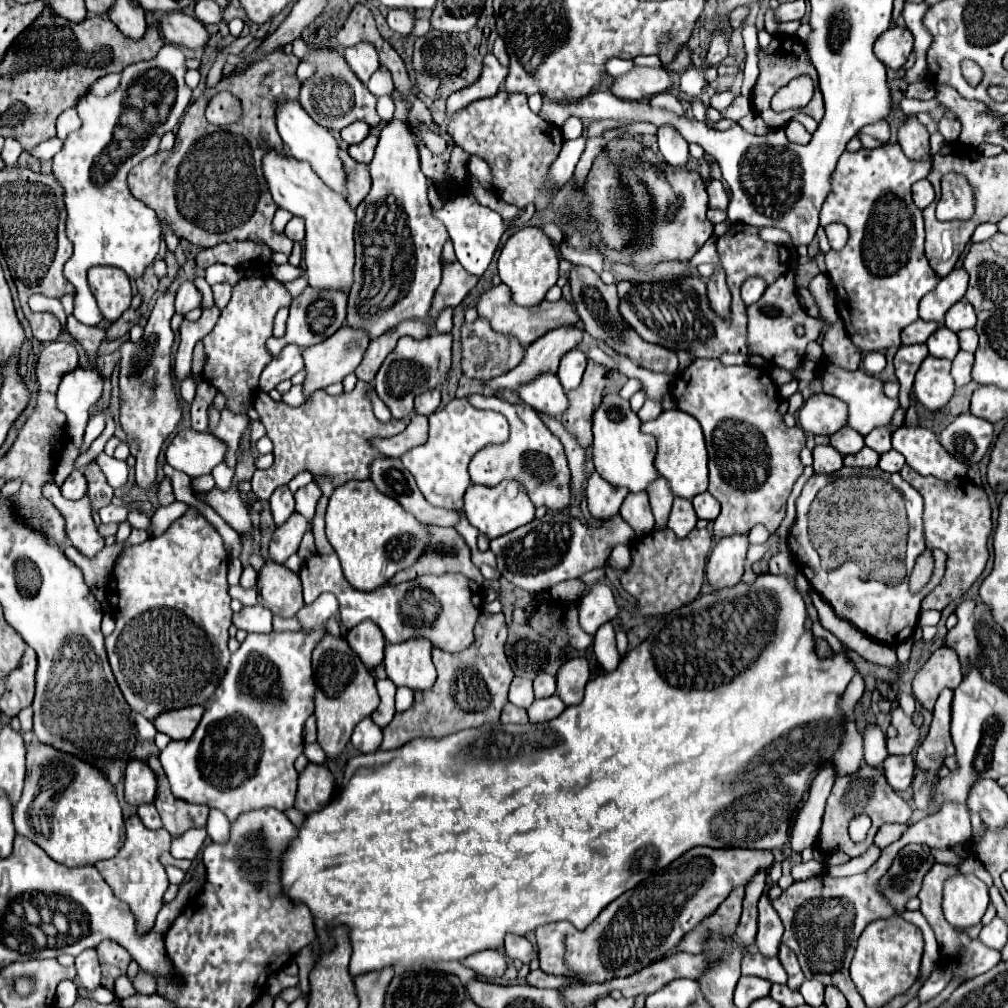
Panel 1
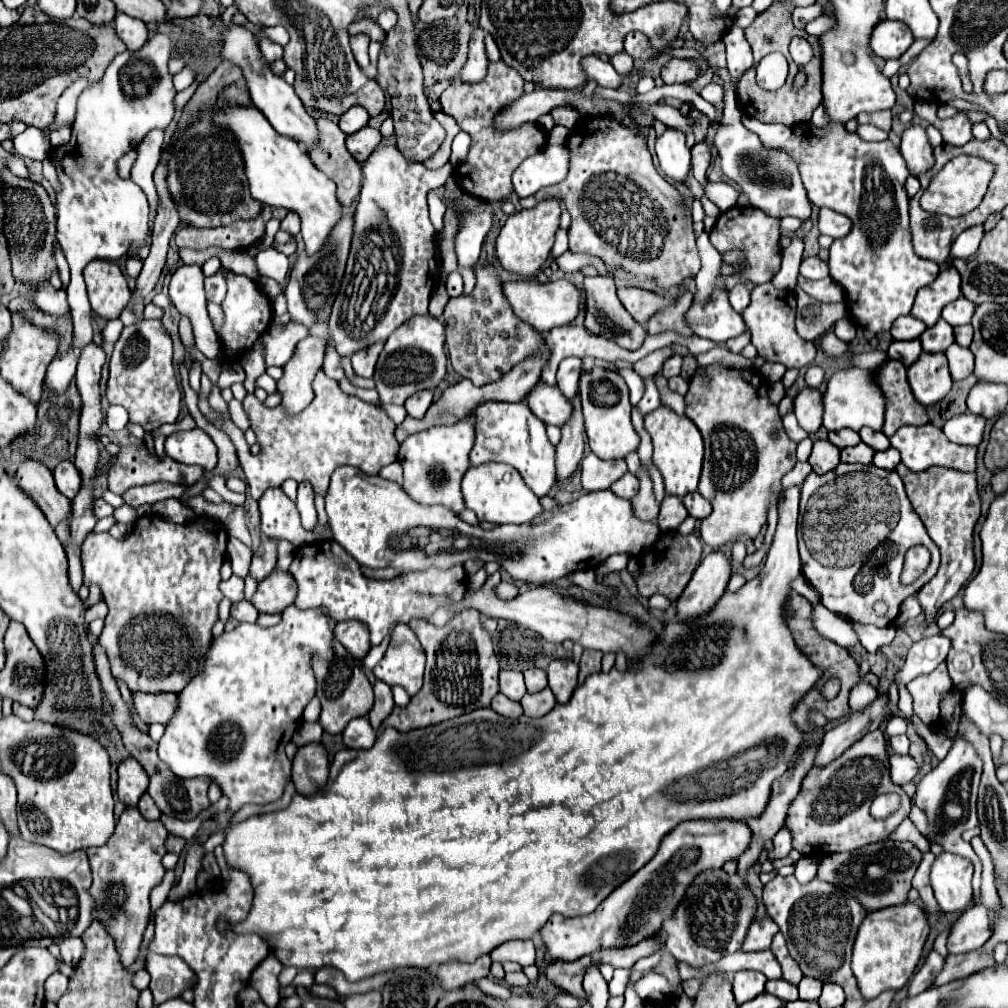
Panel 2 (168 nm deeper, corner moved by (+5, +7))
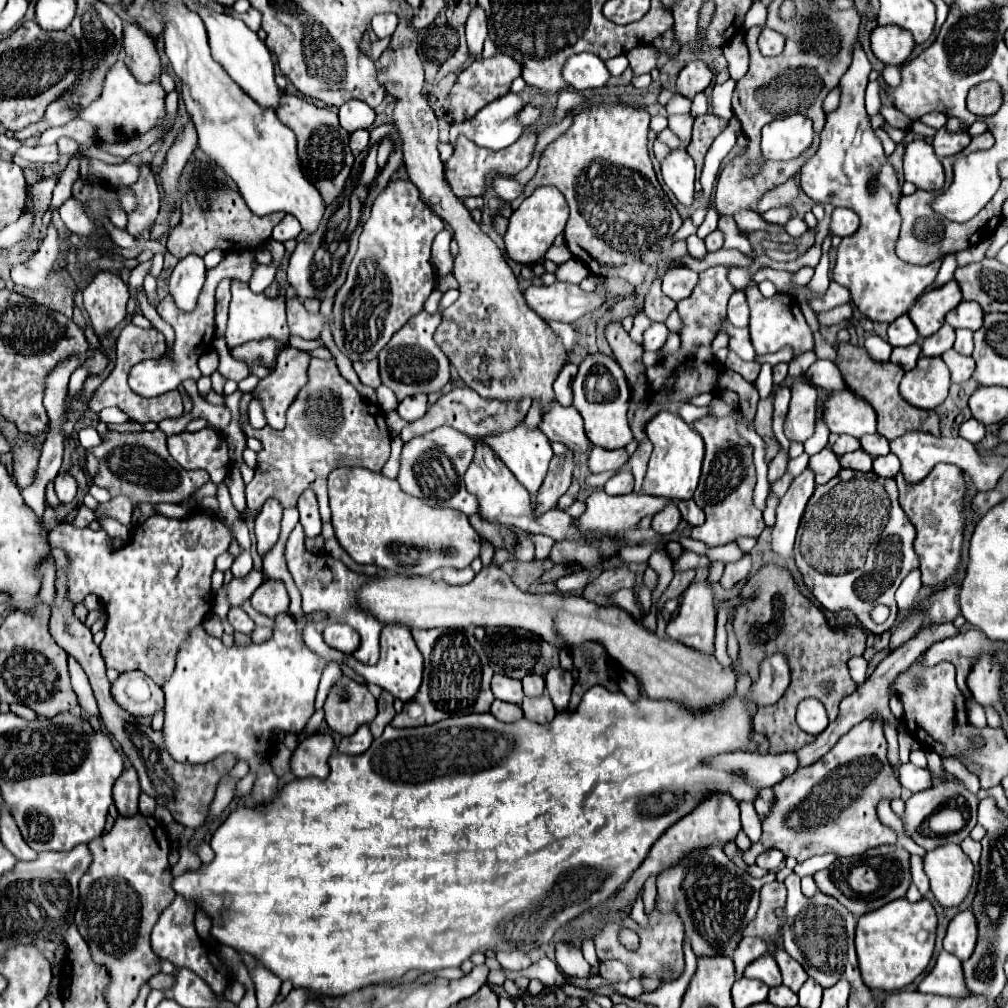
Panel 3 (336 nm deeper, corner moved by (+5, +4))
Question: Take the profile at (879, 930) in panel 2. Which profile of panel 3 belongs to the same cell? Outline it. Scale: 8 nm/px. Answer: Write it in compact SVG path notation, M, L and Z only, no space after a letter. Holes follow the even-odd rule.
M899 898L897 902L889 902L889 906L881 906L881 910L873 910L873 914L863 914L857 922L855 936L863 982L871 990L885 992L897 992L911 984L927 968L933 956L935 932L937 916L927 898L919 902Z

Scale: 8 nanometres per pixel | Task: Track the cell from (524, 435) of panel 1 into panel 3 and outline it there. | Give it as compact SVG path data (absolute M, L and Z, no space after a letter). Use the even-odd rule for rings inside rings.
M517 424L513 430L497 434L497 436L487 436L483 438L483 442L487 446L493 448L493 452L503 460L503 464L513 472L513 476L529 490L529 494L537 494L537 490L541 488L545 474L547 474L547 466L549 460L553 458L551 452L551 444L545 438L545 434L541 434L541 430L527 430L523 424Z

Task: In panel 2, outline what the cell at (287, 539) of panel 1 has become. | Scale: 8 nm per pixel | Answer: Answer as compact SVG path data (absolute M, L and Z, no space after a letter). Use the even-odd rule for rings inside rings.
M263 539L259 549L253 553L253 563L251 563L251 575L261 581L265 579L277 563L277 539Z

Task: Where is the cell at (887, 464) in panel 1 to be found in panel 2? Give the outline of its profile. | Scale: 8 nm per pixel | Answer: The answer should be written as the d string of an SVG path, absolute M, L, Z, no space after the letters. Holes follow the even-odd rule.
M889 447L885 451L877 451L875 457L873 457L873 465L875 467L881 467L881 469L895 469L899 465L899 451Z

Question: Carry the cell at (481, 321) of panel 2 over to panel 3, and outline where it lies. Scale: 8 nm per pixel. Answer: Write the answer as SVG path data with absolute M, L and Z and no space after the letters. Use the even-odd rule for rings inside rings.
M401 18L399 26L393 34L393 40L389 48L383 52L383 56L377 62L377 78L385 86L385 90L397 98L397 106L393 112L393 124L403 136L403 154L405 154L405 168L409 172L411 182L419 188L421 198L425 204L439 216L443 218L449 228L453 230L453 238L459 244L459 254L455 256L455 268L453 276L459 282L459 292L461 296L457 298L455 304L449 308L441 310L443 322L439 324L435 332L435 342L439 348L445 352L449 362L457 368L459 376L463 382L473 388L479 396L483 398L493 398L493 400L503 400L503 402L521 402L521 398L531 398L533 402L539 402L541 414L549 410L549 406L555 400L553 394L553 382L559 376L561 368L567 364L565 362L565 348L561 346L561 340L557 340L557 334L549 328L549 324L537 316L525 302L523 292L519 290L519 282L511 266L507 264L505 256L501 250L495 246L495 242L481 232L479 224L471 218L471 212L465 208L461 198L457 198L445 178L443 172L443 162L437 152L437 116L423 98L423 64L417 54L417 32L409 28L409 20Z

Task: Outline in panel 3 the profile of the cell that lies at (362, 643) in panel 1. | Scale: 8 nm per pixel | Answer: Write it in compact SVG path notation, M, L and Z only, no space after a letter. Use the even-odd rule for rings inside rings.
M329 622L327 628L323 630L323 638L325 642L343 652L343 654L353 654L359 646L359 638L357 632L349 626L349 624L339 624L339 622Z

